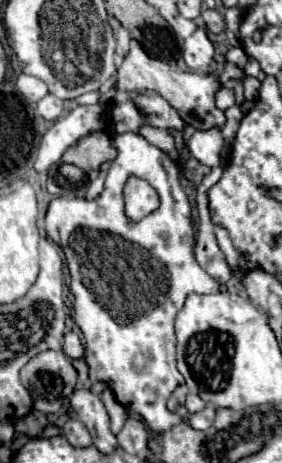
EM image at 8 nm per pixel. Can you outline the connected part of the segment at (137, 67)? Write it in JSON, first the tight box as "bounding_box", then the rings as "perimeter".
{"bounding_box":[116,39,226,129],"perimeter":[[[136,39],[130,41],[130,49],[128,49],[126,57],[122,59],[122,65],[116,71],[116,89],[118,91],[156,91],[180,113],[180,117],[188,125],[192,125],[196,129],[210,129],[210,125],[218,125],[218,127],[224,125],[226,117],[214,105],[214,95],[216,95],[218,87],[220,87],[220,81],[210,71],[186,73],[180,69],[172,69],[166,61],[152,59]]]}

